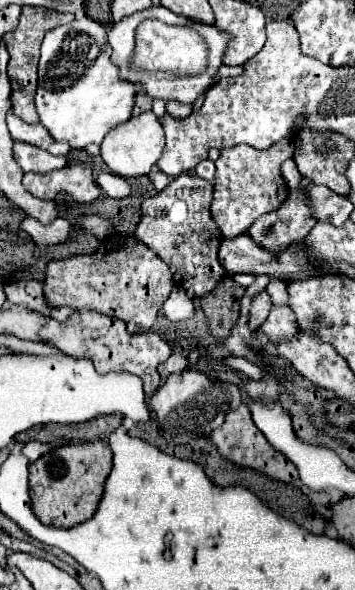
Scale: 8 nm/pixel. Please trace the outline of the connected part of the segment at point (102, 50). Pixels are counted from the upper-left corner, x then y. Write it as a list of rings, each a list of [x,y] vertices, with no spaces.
[[[87,16],[57,26],[43,38],[35,104],[41,124],[57,142],[65,140],[73,148],[101,144],[111,128],[131,118],[137,86],[119,78],[119,66],[109,56],[105,26]]]

